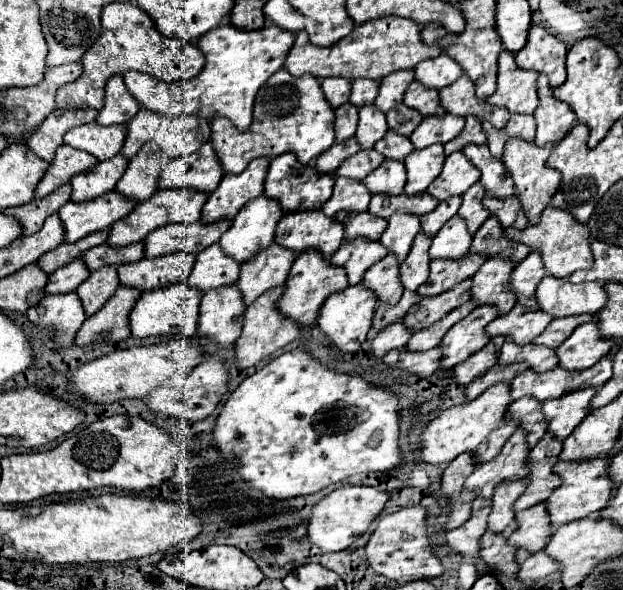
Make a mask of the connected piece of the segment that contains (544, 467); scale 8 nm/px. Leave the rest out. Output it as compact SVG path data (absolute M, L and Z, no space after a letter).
M544 435L536 447L530 451L528 461L526 461L526 469L528 473L528 487L526 491L516 499L516 503L512 505L514 511L522 511L522 509L530 509L536 503L542 503L544 499L548 499L548 495L552 493L552 489L556 489L556 485L560 485L560 477L552 473L552 465L556 463L556 455L560 453L562 443L556 443L552 439L552 435Z

